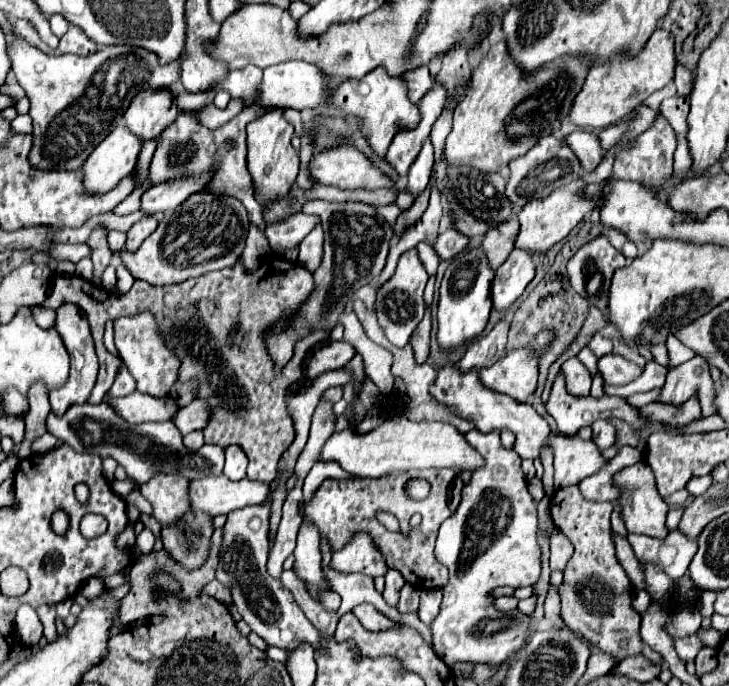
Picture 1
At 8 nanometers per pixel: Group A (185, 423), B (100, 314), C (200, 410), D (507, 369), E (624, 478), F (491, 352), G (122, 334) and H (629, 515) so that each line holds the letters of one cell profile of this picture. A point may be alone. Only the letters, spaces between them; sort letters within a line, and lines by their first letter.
A C
B
D
E H
F
G

